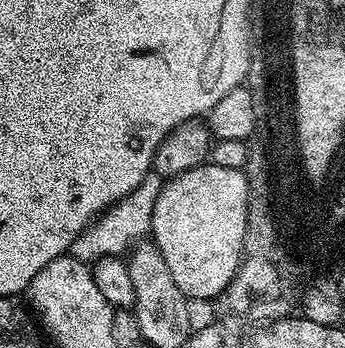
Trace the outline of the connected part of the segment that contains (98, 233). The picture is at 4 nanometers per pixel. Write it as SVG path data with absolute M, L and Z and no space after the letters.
M153 170L147 172L136 190L131 191L125 199L112 204L102 216L98 217L97 221L94 221L74 240L68 255L77 261L92 264L102 256L120 257L128 253L135 244L150 233L153 209L164 183L163 178Z

